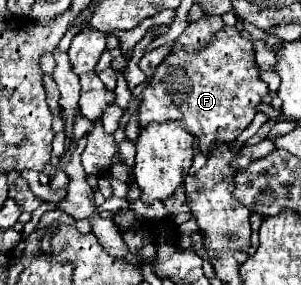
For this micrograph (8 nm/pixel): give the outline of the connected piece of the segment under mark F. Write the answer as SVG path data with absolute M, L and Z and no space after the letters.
M224 27L212 39L208 49L200 49L196 57L188 57L186 53L168 53L166 59L160 63L158 71L150 79L148 87L144 89L144 101L140 107L140 127L158 121L180 121L184 129L188 129L194 137L200 137L200 151L208 155L208 145L212 141L234 141L254 119L256 105L270 93L268 85L260 81L258 67L254 65L254 47L248 39L244 39L236 27Z

